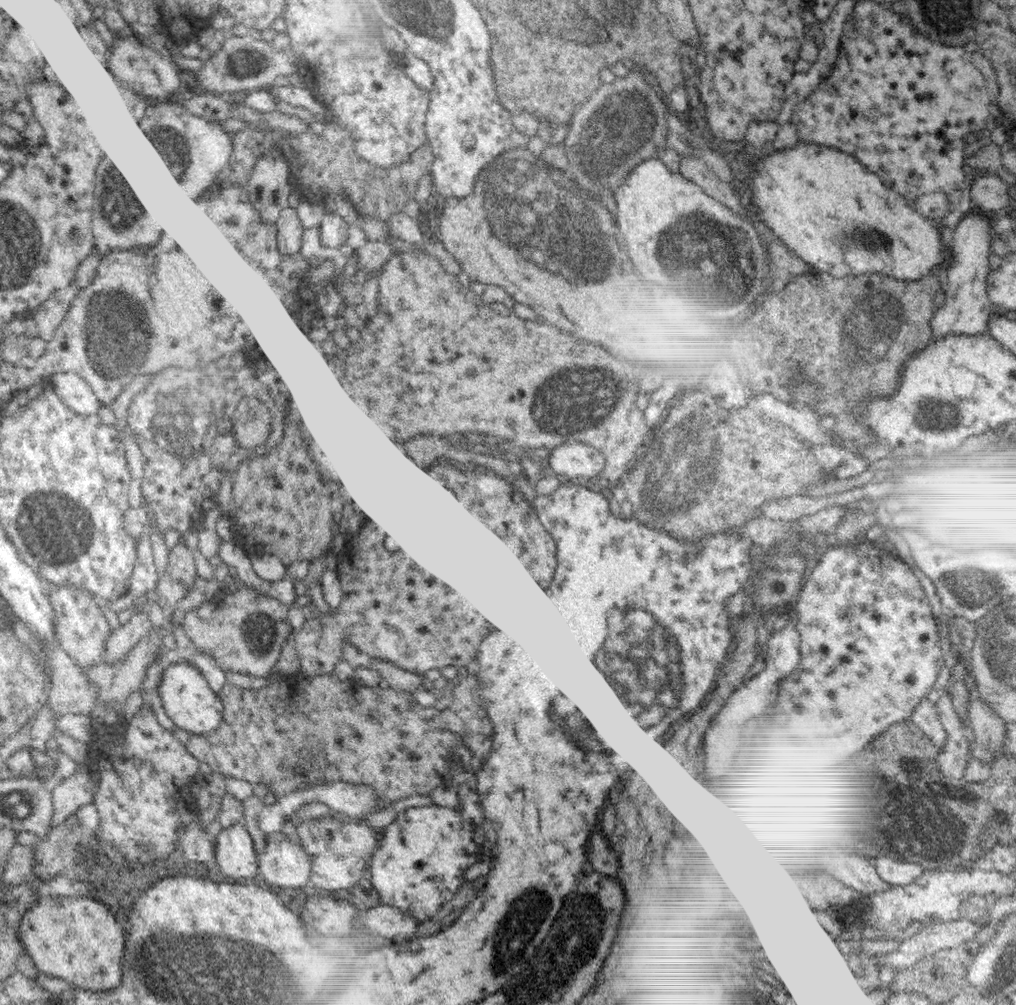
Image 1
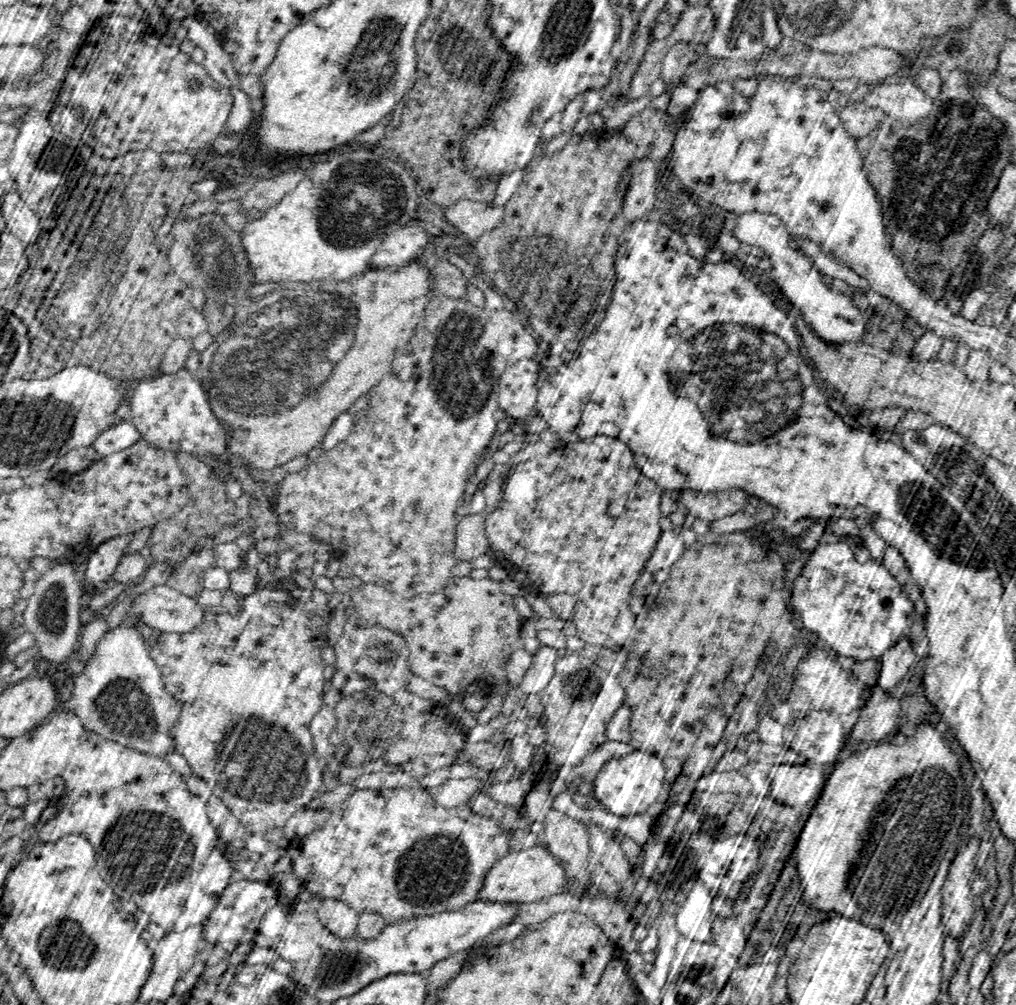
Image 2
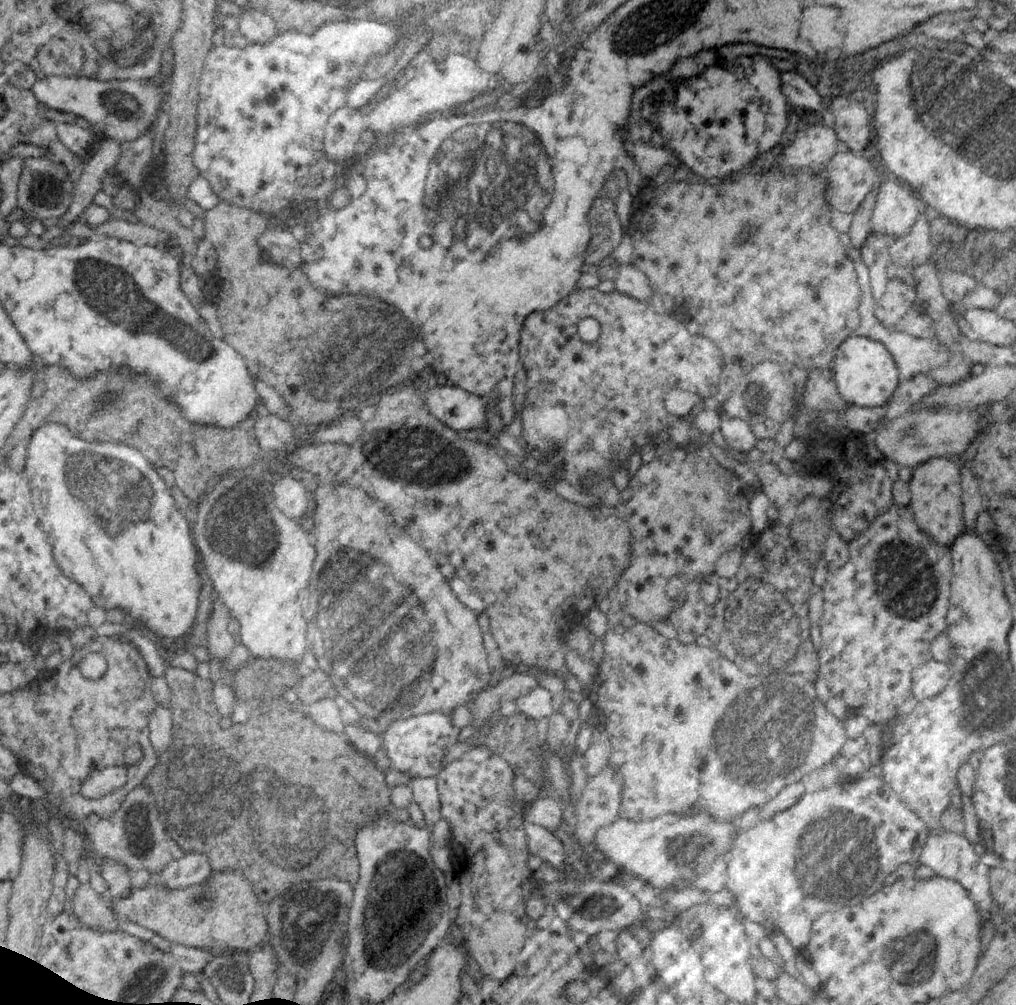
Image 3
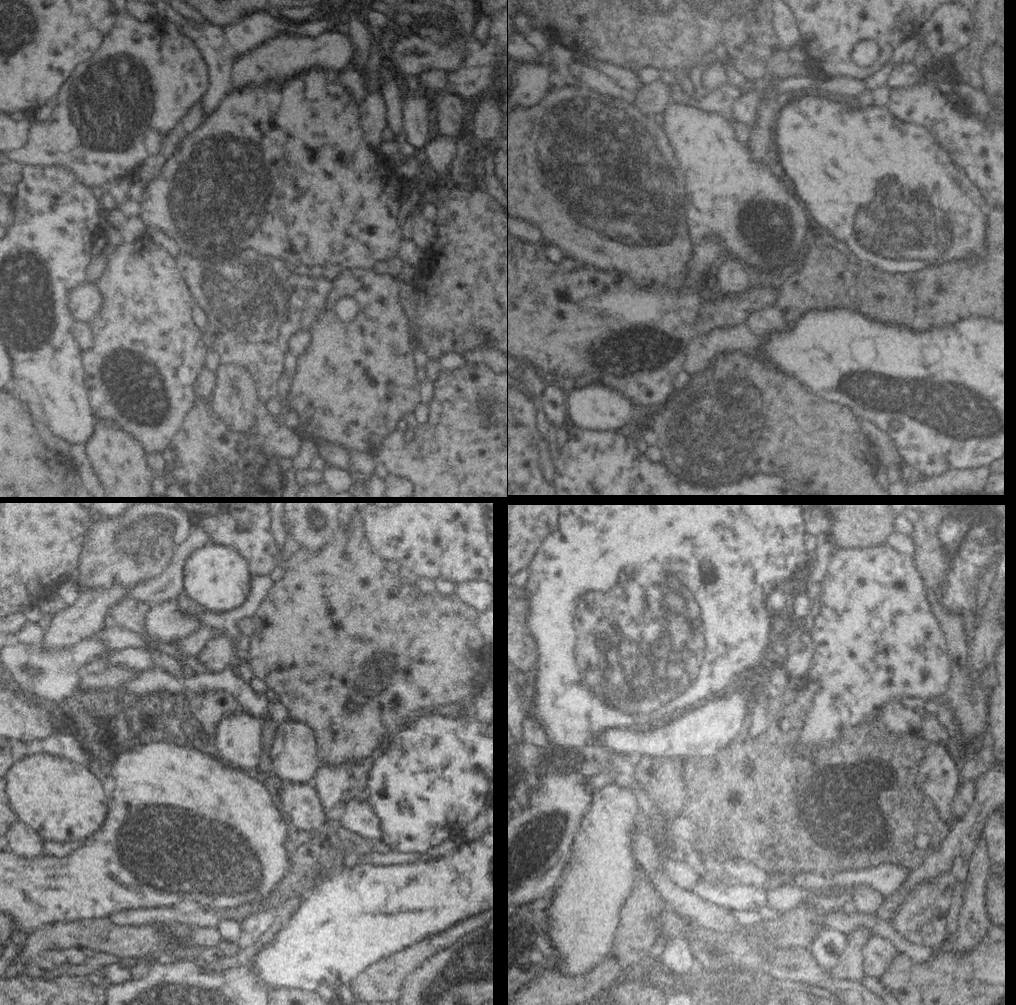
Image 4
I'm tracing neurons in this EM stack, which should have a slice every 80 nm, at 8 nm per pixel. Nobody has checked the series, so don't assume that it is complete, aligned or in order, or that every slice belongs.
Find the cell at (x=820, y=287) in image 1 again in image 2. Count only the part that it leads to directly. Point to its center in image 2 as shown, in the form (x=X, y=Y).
(x=463, y=72)

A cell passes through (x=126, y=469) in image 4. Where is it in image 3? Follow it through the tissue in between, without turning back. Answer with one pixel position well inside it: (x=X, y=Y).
(x=934, y=498)

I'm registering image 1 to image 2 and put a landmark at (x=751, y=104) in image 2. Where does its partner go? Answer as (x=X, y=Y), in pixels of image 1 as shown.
(x=905, y=611)

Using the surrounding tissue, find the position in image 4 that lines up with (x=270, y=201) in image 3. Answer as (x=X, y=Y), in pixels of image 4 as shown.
(x=842, y=559)

